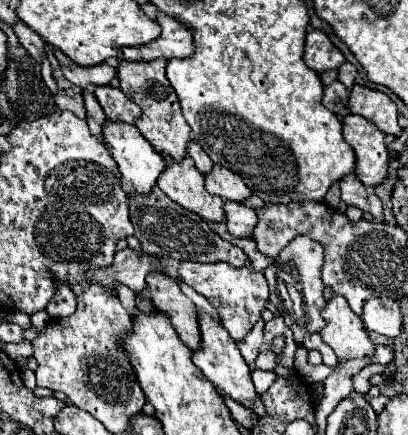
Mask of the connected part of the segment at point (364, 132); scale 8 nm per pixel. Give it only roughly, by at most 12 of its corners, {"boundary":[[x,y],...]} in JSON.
{"boundary":[[359,115],[343,119],[343,137],[357,155],[363,185],[387,179],[385,135]]}

